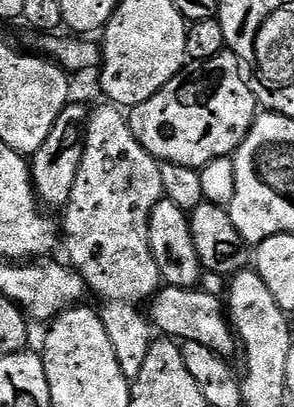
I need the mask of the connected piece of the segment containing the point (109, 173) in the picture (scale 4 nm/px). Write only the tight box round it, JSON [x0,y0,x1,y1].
[63,105,165,381]

